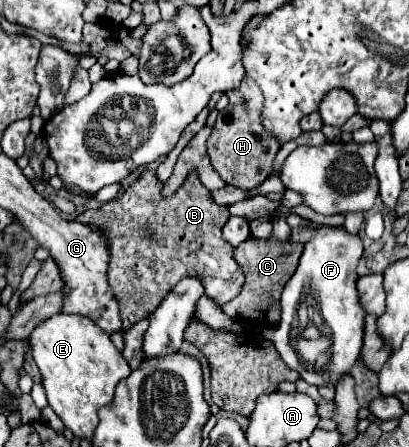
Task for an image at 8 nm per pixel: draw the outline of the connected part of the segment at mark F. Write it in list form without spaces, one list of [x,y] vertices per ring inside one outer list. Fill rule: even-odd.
[[[320,227],[316,231],[316,235],[306,243],[306,249],[300,257],[300,265],[282,291],[280,325],[276,327],[276,331],[266,331],[266,339],[270,339],[276,345],[284,363],[290,369],[298,371],[300,377],[314,387],[324,387],[324,385],[336,387],[340,377],[348,375],[360,359],[362,343],[364,343],[364,317],[366,317],[366,311],[360,303],[360,295],[358,295],[358,287],[356,287],[356,281],[358,281],[356,267],[358,267],[360,257],[362,257],[362,241],[358,235],[346,233],[344,227],[336,227],[336,229]],[[306,299],[314,299],[314,303],[332,335],[332,345],[330,345],[332,359],[322,367],[320,373],[308,371],[306,365],[300,361],[296,349],[292,347],[292,329],[294,329],[292,323],[298,319],[298,307]]]

